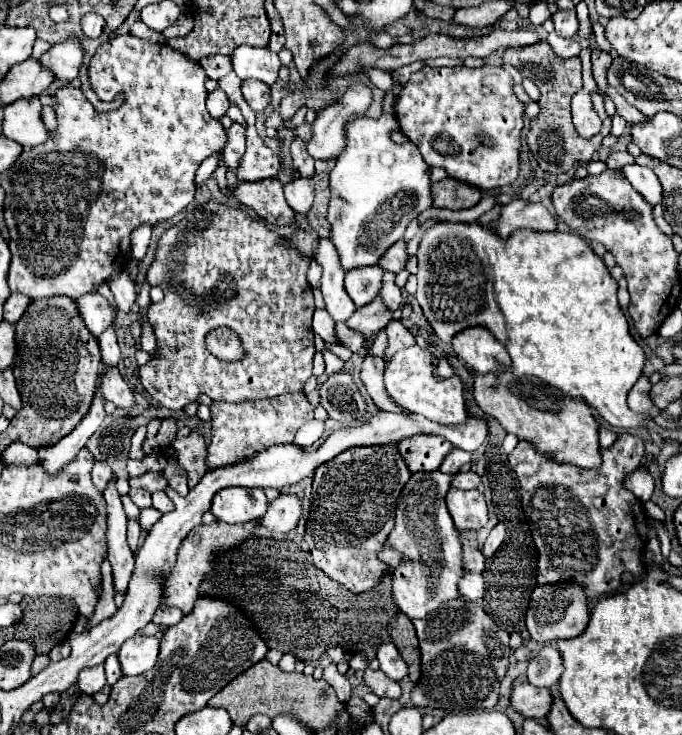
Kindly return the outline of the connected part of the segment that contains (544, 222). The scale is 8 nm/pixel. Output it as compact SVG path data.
M513 200L503 206L501 218L493 224L499 236L509 236L517 228L531 228L539 232L557 230L557 218L543 206L525 200Z

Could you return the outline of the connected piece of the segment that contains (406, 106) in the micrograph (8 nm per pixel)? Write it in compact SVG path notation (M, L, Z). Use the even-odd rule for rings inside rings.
M425 66L421 72L417 72L411 76L411 80L401 88L399 100L395 104L395 118L399 122L401 132L419 148L423 160L429 166L443 166L447 170L449 176L469 182L473 186L479 186L481 190L493 190L493 188L501 188L507 184L513 184L515 178L519 176L519 152L521 152L521 130L523 130L523 118L525 118L525 104L521 104L513 92L513 78L503 70L503 66L483 66L481 70L471 70L465 66L455 66L455 68L429 68Z

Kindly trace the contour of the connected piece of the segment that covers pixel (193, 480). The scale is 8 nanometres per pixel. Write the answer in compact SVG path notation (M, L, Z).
M191 430L189 436L173 440L169 448L171 448L171 452L173 452L177 464L187 470L189 488L195 488L197 482L199 482L199 480L203 478L203 474L207 472L207 466L205 466L207 444L205 444L203 436L201 436L197 430Z

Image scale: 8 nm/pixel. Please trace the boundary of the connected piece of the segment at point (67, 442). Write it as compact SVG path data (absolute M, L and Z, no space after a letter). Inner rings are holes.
M99 390L95 392L95 398L93 398L93 404L91 404L91 410L89 414L83 418L83 422L69 434L65 436L63 440L59 440L55 446L49 446L49 448L43 448L41 450L41 468L47 472L47 474L59 474L67 464L71 464L69 460L73 460L79 452L79 448L85 446L87 438L99 428L99 424L103 422L105 418L105 410L103 410L103 402L105 398L99 394Z

